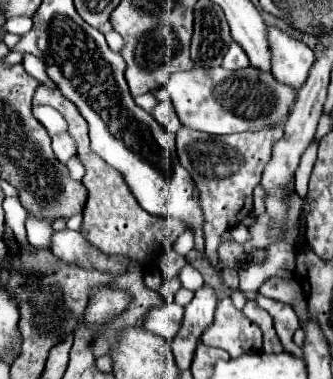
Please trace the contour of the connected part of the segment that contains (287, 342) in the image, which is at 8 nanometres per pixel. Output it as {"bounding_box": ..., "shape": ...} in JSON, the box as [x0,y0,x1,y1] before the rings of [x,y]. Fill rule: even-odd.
{"bounding_box":[255,295,303,355],"shape":[[[257,295],[255,297],[257,305],[263,307],[271,317],[273,317],[273,325],[275,325],[275,331],[285,347],[285,351],[289,353],[295,353],[295,355],[303,355],[303,349],[297,347],[293,343],[293,333],[299,329],[299,319],[295,315],[295,311],[287,305],[287,303],[281,303],[281,301],[275,301],[275,299],[269,299],[269,297],[263,297],[263,295]]]}

